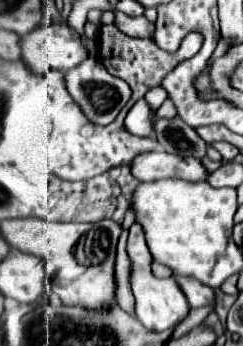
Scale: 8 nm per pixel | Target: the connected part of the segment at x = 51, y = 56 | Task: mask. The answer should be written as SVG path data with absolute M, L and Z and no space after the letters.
M49 23L21 37L21 61L37 75L47 69L67 71L87 57L79 35L63 23Z

